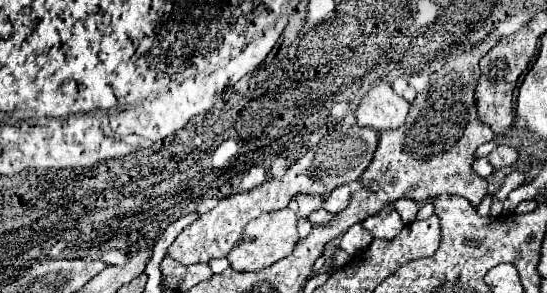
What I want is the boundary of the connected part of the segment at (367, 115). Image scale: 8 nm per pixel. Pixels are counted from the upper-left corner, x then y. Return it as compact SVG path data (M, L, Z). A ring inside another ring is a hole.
M379 83L363 97L355 111L355 119L359 127L369 127L383 133L387 129L401 127L409 107L411 105L401 95L397 95L389 83Z

